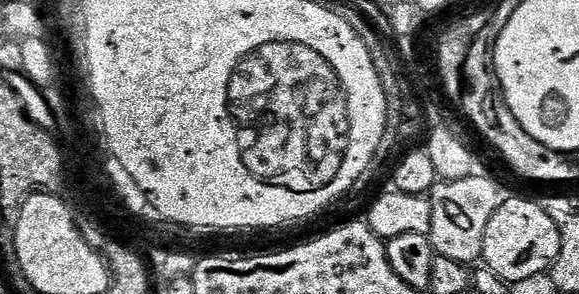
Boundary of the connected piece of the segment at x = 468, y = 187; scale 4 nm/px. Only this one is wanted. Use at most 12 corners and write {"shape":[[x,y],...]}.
{"shape":[[481,174],[428,195],[435,253],[481,261],[484,230],[504,199]]}

